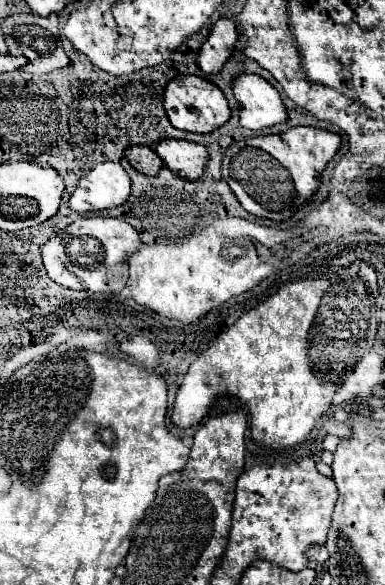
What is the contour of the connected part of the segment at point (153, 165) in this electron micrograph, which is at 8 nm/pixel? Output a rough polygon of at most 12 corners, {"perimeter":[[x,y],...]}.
{"perimeter":[[132,146],[126,160],[142,174],[156,176],[162,158],[152,148]]}

